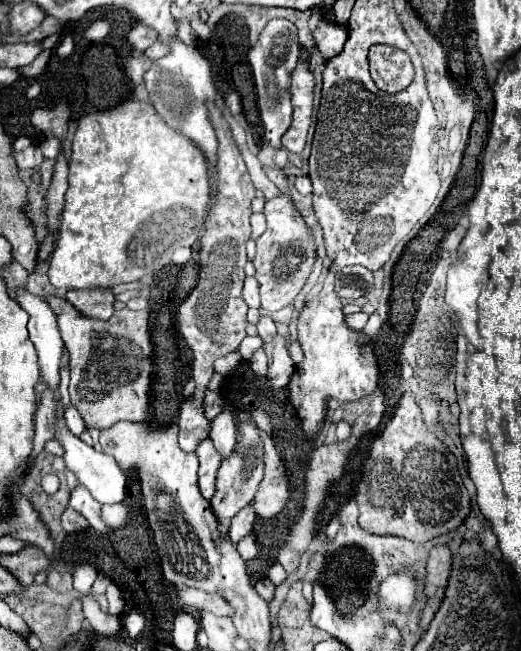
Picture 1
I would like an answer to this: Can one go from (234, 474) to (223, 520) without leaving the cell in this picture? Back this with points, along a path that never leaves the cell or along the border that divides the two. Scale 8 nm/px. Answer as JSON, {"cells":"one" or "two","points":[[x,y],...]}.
{"cells":"one","points":[[226,487],[230,499]]}

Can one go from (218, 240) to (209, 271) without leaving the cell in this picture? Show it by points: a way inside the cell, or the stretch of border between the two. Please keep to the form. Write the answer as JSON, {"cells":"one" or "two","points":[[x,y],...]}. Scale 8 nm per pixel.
{"cells":"one","points":[[218,256]]}

